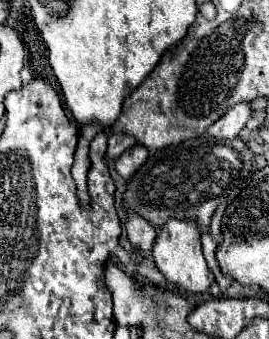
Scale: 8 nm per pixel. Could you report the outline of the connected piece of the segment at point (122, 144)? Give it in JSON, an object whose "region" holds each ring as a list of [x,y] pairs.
{"region":[[[110,133],[106,157],[108,159],[116,159],[120,153],[124,153],[126,149],[130,149],[134,145],[136,145],[136,139],[132,135],[126,135],[126,133]]]}

